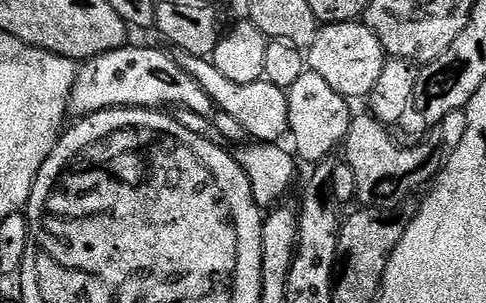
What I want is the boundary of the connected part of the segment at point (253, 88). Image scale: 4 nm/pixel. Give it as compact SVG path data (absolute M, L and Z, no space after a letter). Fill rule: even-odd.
M178 52L176 59L184 70L188 70L196 78L196 82L200 82L200 86L212 98L218 112L232 114L232 118L236 118L236 122L240 122L240 126L244 126L247 137L263 144L277 145L282 140L281 136L285 137L289 133L288 98L283 89L269 84L264 78L256 82L232 82L232 78L228 78L225 74L220 74L220 70L216 70L213 59L205 56Z

